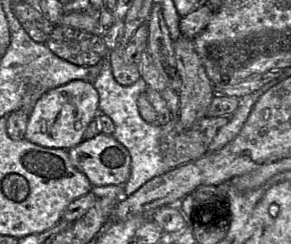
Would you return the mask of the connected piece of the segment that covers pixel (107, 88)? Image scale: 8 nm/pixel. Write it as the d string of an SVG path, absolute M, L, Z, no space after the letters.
M109 54L103 59L100 75L93 82L93 85L99 93L100 114L105 114L112 119L115 124L115 131L112 136L126 147L131 156L130 178L123 186L124 196L129 196L147 181L169 171L161 155L159 142L161 126L157 123L146 122L140 115L137 100L148 89L145 80L141 77L129 86L119 84L114 78Z

